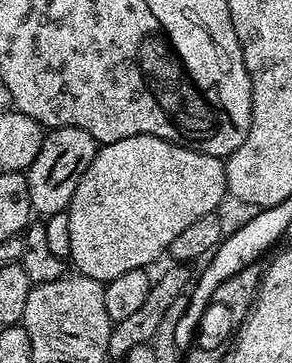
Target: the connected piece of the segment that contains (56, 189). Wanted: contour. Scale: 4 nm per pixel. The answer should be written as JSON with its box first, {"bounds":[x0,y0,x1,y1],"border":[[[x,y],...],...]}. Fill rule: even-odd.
{"bounds":[25,127,96,216],"border":[[[57,127],[44,134],[41,149],[37,151],[37,157],[33,157],[33,165],[29,165],[25,172],[29,201],[36,216],[56,215],[70,208],[73,193],[77,193],[77,185],[81,185],[81,177],[85,177],[85,169],[89,169],[96,150],[95,138],[85,133],[85,129]]]}

